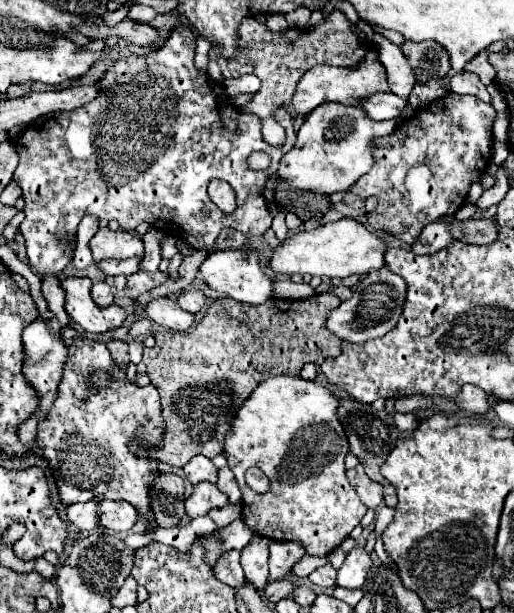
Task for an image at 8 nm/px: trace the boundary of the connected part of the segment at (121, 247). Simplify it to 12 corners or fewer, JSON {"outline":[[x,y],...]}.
{"outline":[[99,229],[93,259],[145,257],[145,243],[127,231]]}

